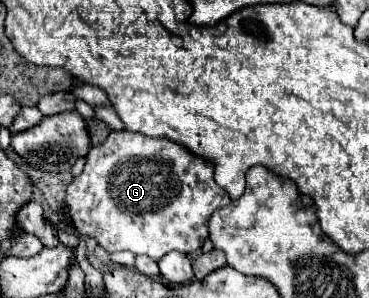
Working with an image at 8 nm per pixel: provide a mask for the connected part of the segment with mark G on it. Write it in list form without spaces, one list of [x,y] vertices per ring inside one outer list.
[[[113,131],[101,145],[91,147],[83,173],[67,187],[65,203],[79,235],[97,239],[97,243],[109,253],[131,251],[155,259],[169,251],[181,251],[185,255],[199,251],[203,241],[209,237],[209,217],[221,205],[229,205],[231,199],[213,181],[213,167],[175,141],[143,137],[133,131]]]

